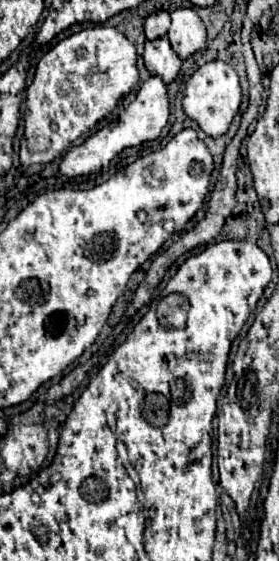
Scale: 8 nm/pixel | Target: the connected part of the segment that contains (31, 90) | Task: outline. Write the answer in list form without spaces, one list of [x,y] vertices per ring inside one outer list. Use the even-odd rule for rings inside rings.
[[[91,26],[67,36],[53,46],[37,64],[35,78],[26,88],[24,117],[25,146],[19,150],[20,163],[27,168],[47,164],[65,152],[81,134],[105,118],[121,98],[139,82],[135,46],[111,26]]]

